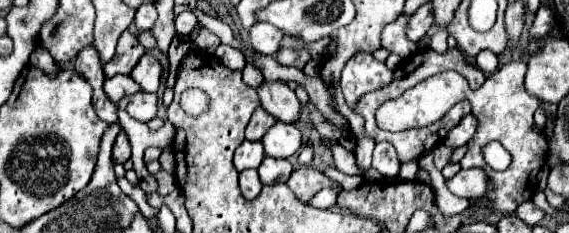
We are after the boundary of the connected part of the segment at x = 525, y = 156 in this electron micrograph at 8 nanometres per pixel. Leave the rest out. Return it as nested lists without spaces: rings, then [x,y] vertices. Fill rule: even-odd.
[[[511,61],[499,67],[491,77],[487,77],[487,81],[479,89],[471,91],[471,99],[469,99],[473,115],[479,121],[479,129],[475,137],[469,141],[469,151],[461,159],[461,167],[479,167],[487,173],[489,185],[487,185],[487,193],[483,195],[483,199],[487,201],[485,209],[493,213],[499,211],[503,215],[513,213],[525,201],[525,191],[527,197],[531,197],[531,187],[537,187],[535,175],[545,165],[545,157],[549,151],[543,129],[539,129],[533,121],[533,113],[541,105],[541,101],[535,99],[535,95],[527,93],[523,85],[525,71],[527,65],[523,61]],[[489,141],[499,141],[511,153],[511,165],[505,171],[493,171],[485,163],[481,155],[481,147],[485,147]]]

